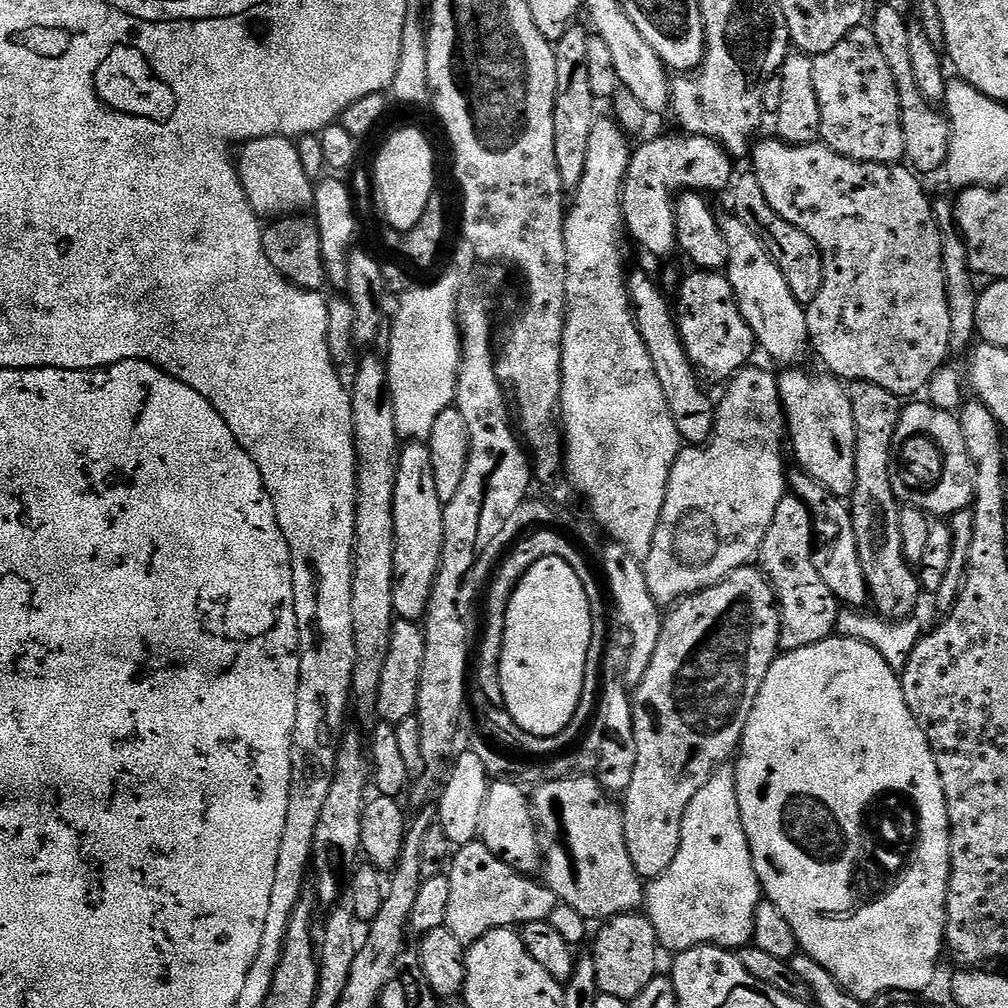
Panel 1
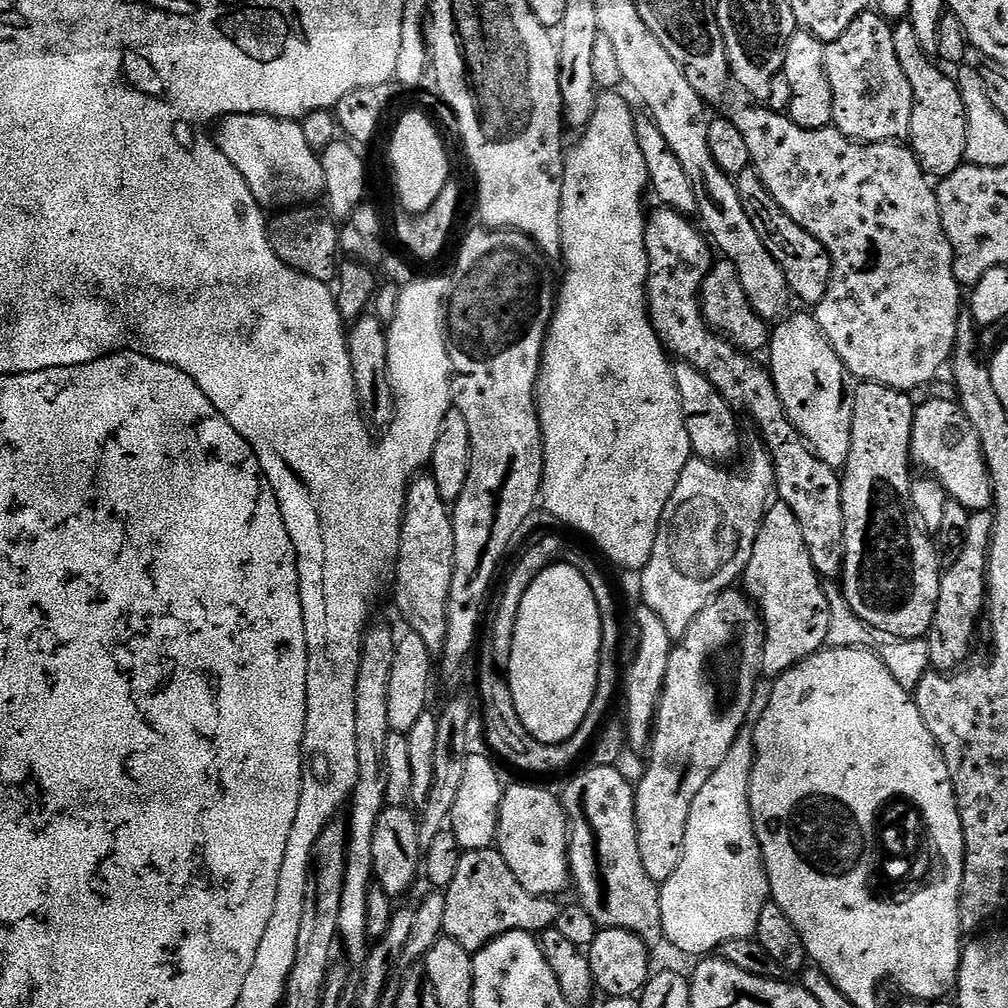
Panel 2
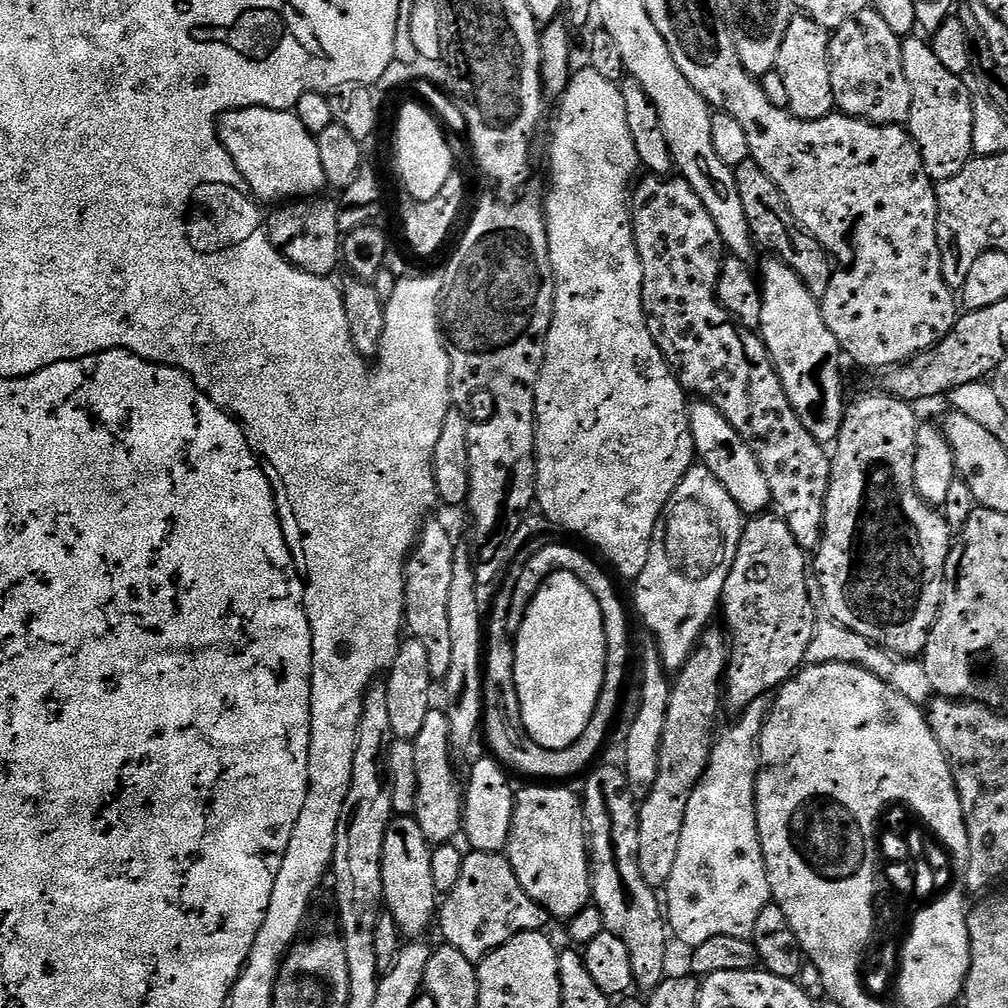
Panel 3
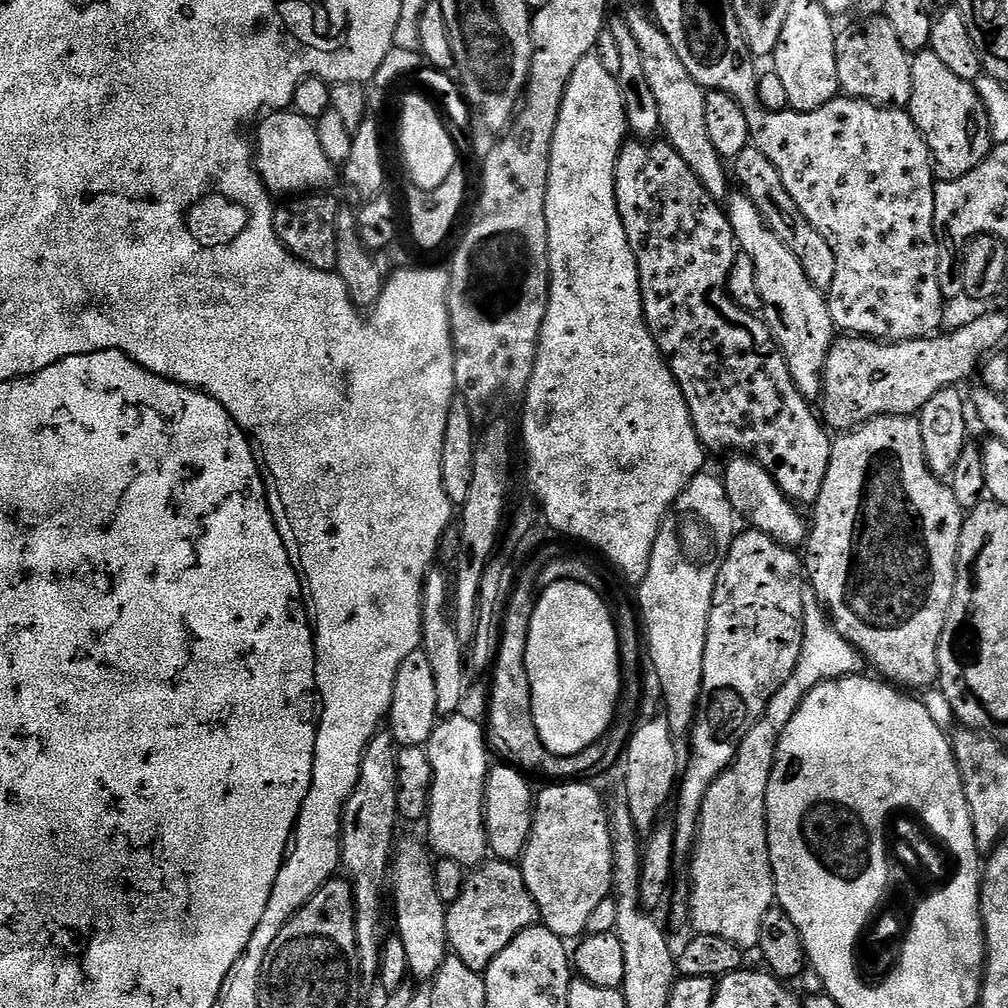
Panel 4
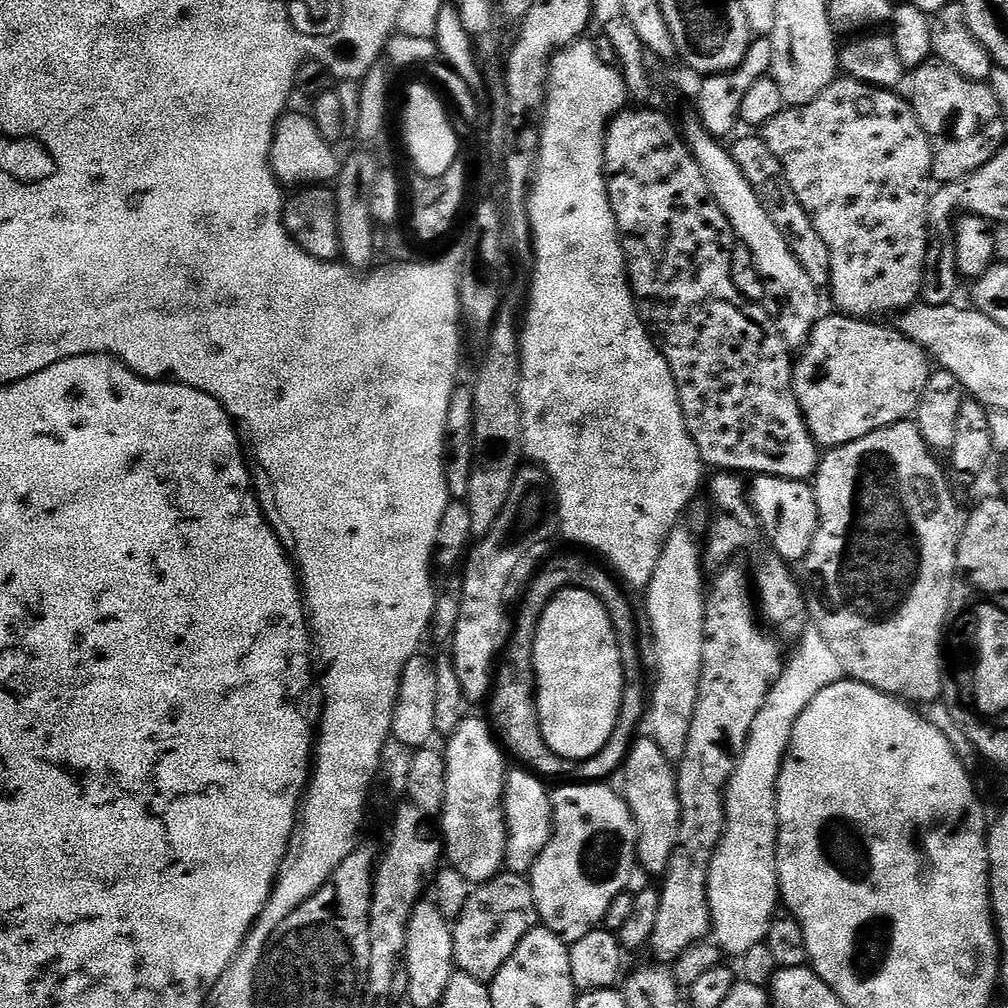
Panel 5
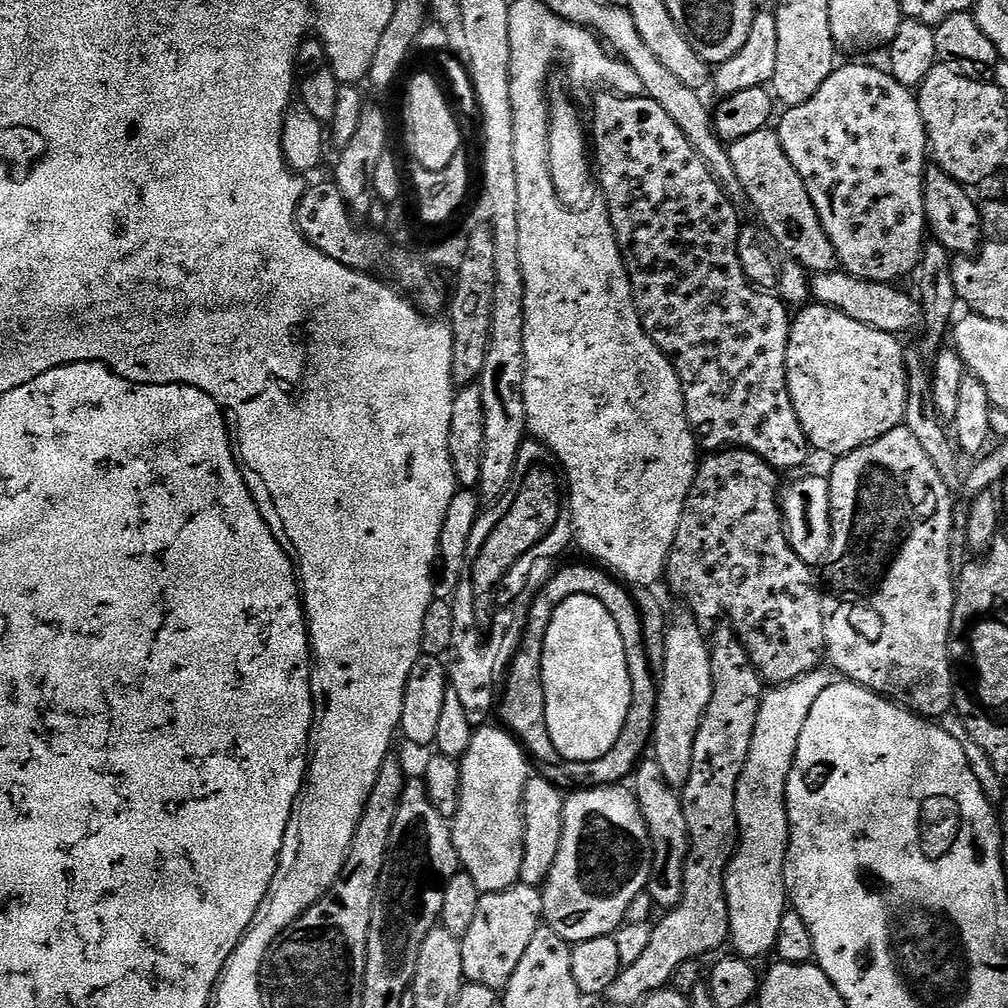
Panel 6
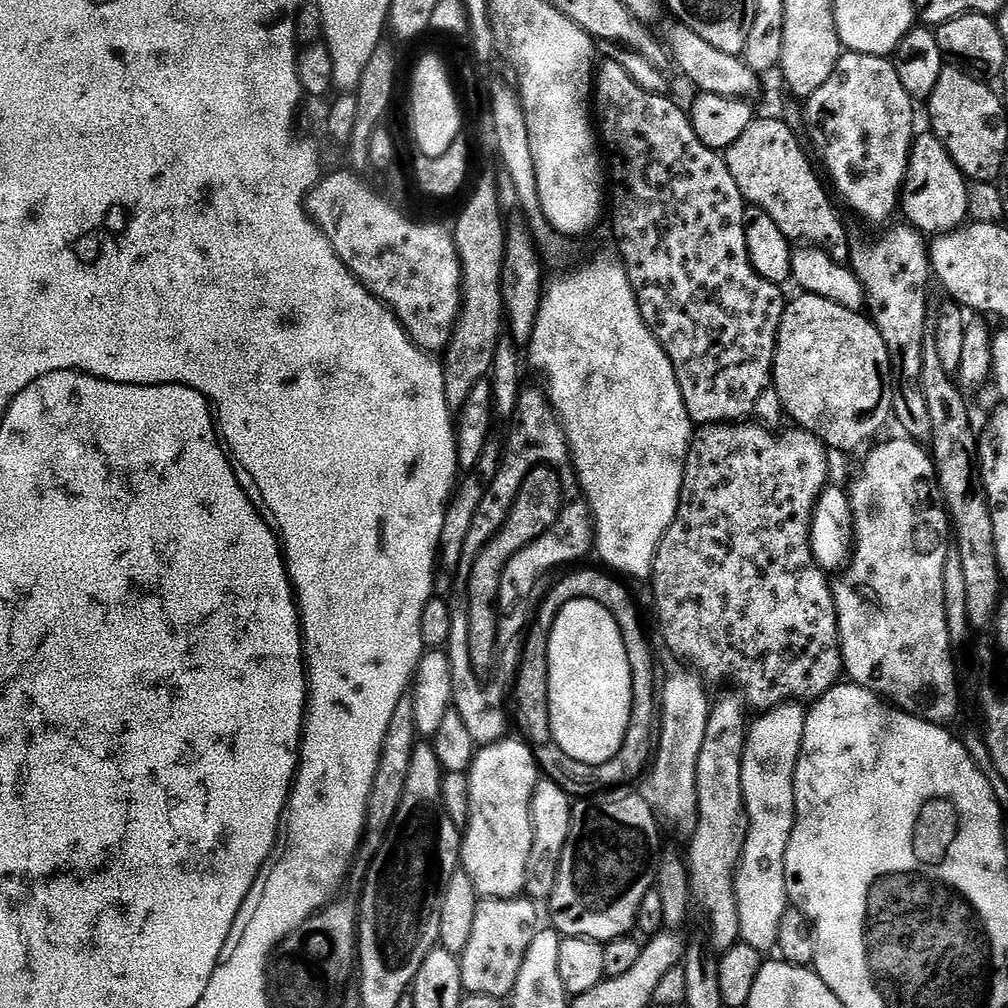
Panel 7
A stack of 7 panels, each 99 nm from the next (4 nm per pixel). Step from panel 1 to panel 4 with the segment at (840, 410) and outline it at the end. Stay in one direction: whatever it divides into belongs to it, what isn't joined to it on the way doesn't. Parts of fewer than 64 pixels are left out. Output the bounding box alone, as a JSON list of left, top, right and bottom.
[726,191,834,402]

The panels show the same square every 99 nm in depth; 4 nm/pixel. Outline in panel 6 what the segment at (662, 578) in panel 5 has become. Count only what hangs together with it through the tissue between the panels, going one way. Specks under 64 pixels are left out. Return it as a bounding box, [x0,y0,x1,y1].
[650,614,712,790]

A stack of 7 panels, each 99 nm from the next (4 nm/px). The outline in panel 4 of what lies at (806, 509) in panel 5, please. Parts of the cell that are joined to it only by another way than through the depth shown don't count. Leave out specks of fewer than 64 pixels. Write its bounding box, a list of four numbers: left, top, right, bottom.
[722,455,810,546]

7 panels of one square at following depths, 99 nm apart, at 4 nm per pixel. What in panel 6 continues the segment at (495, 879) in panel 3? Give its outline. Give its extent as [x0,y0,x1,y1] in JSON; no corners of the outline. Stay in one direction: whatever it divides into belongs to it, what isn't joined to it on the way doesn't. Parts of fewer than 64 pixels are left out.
[460,882,544,990]

